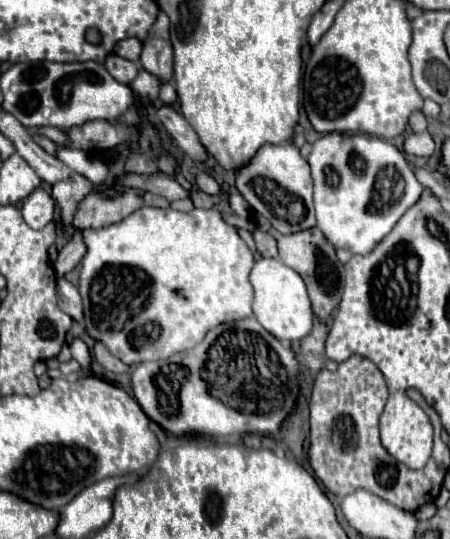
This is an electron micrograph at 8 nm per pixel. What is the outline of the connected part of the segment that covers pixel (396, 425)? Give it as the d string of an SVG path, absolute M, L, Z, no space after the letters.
M407 395L403 399L399 399L399 413L393 415L389 409L389 401L387 407L381 413L379 419L379 431L381 431L381 445L385 447L385 451L395 457L397 461L401 461L403 465L407 465L409 469L421 469L425 467L425 463L431 457L431 447L433 447L433 427L429 417L425 415L425 411L415 405Z

